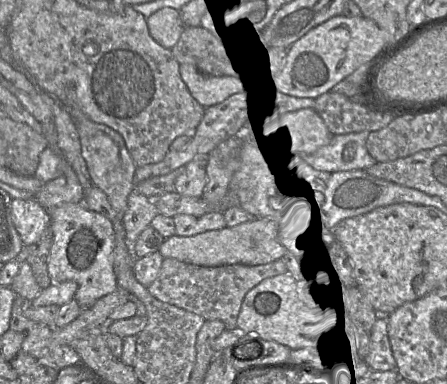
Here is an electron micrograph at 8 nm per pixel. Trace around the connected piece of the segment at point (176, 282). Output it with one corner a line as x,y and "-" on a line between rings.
164,258
156,280
147,287
158,300
199,315
205,321
220,320
226,330
237,328
237,319
245,295
261,281
284,274
280,260
256,266
231,264
216,267
202,267

